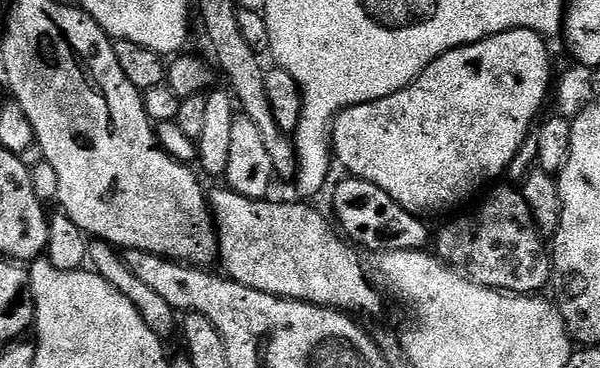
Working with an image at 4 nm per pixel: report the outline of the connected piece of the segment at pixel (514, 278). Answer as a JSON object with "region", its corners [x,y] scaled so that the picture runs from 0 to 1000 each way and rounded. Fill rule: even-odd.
{"region":[[[823,508],[823,522],[783,587],[768,587],[727,625],[725,696],[805,783],[858,804],[907,796],[918,761],[918,696],[910,655],[902,655],[903,633],[895,628],[895,606],[867,519],[843,508]]]}

